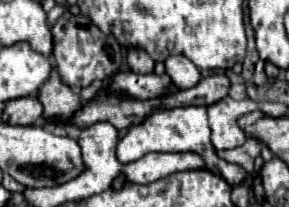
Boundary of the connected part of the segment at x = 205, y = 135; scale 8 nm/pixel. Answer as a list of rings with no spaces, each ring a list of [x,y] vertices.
[[[188,106],[188,108],[154,108],[150,114],[146,114],[146,118],[136,124],[130,126],[128,132],[120,138],[118,148],[116,148],[116,156],[122,164],[128,162],[136,162],[142,156],[150,154],[150,152],[194,152],[198,154],[204,164],[206,170],[210,170],[212,174],[222,176],[230,186],[240,184],[246,176],[246,170],[240,168],[238,164],[230,164],[226,160],[222,160],[210,140],[210,126],[208,126],[208,116],[206,116],[206,108],[200,106]]]

